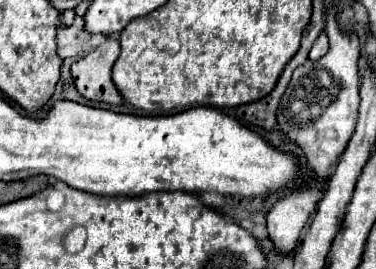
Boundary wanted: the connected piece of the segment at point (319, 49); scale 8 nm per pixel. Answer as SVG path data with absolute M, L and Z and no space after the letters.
M322 32L322 34L318 36L318 40L314 42L312 50L310 50L310 60L320 60L320 58L326 54L326 48L328 48L328 38L326 38L326 34Z

